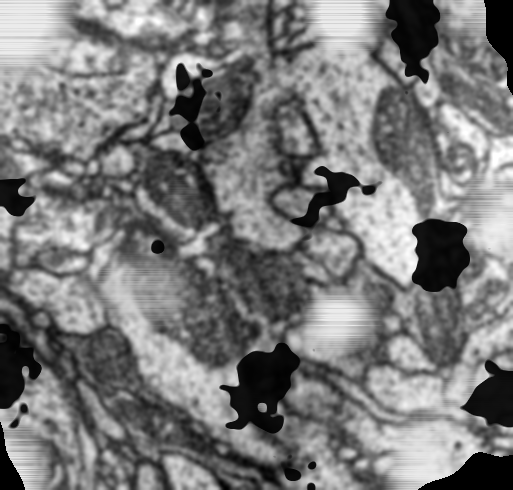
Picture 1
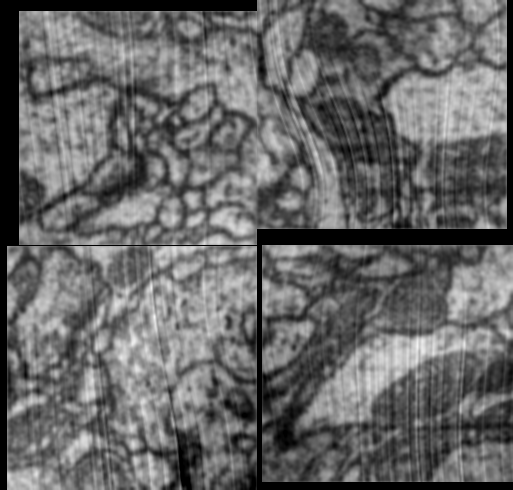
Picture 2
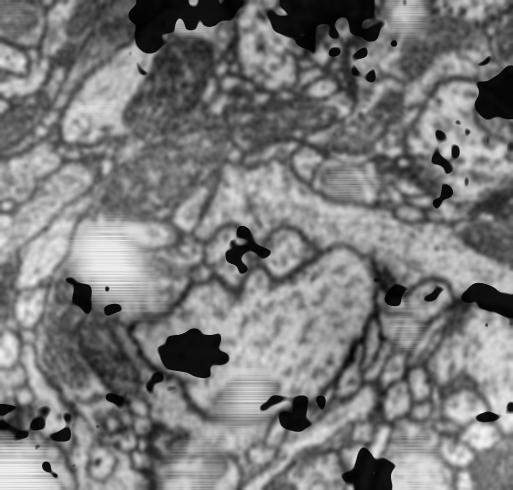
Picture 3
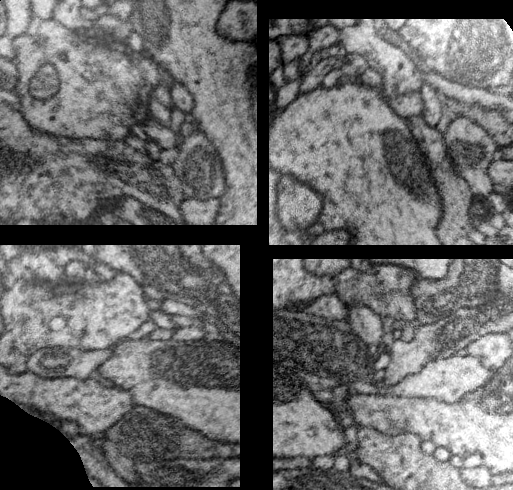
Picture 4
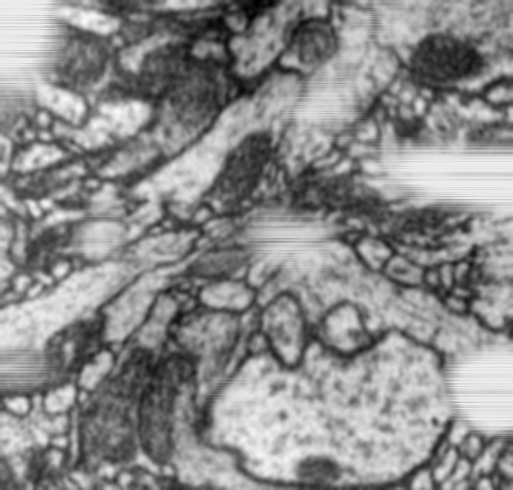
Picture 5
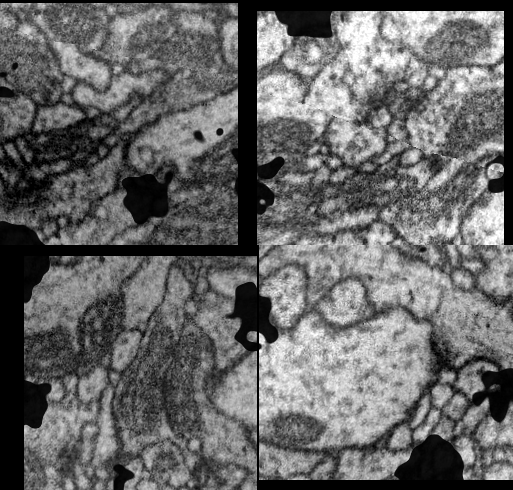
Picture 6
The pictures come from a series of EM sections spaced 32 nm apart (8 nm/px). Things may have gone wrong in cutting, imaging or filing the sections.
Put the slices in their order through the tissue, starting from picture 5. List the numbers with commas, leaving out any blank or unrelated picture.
5, 6, 3, 4, 2, 1

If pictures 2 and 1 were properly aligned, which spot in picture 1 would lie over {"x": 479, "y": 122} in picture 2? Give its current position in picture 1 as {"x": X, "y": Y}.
{"x": 390, "y": 186}

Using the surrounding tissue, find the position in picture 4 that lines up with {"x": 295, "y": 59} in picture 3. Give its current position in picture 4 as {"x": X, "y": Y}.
{"x": 97, "y": 288}

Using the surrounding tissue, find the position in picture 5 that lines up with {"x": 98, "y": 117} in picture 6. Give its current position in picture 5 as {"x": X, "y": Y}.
{"x": 77, "y": 154}

